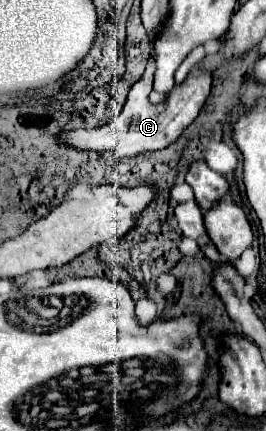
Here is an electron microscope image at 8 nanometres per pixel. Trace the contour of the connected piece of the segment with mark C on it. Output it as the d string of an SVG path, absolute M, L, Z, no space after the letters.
M152 51L142 79L138 83L134 83L134 87L128 93L128 101L126 101L122 113L112 123L108 123L104 127L96 127L96 129L76 129L70 133L60 133L60 141L64 141L66 145L72 145L72 147L78 147L78 149L94 149L94 151L110 151L118 145L120 151L124 149L124 155L138 155L144 151L164 149L170 143L174 143L180 137L180 133L200 113L206 97L210 95L212 77L202 67L192 67L188 77L184 79L184 83L174 85L174 89L168 93L168 99L164 103L154 105L148 99L150 91L152 91L152 83L154 83L154 71L156 71L154 57L156 55Z

